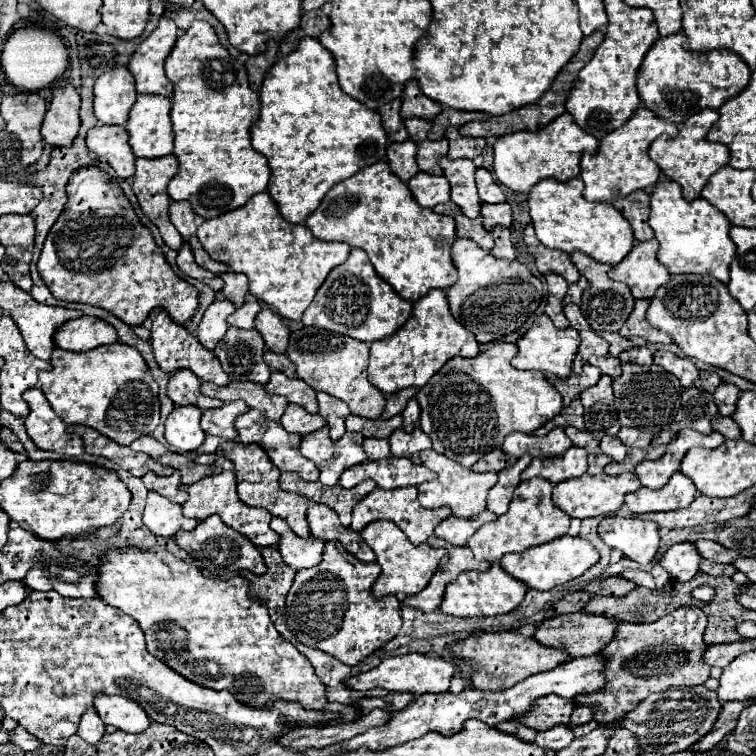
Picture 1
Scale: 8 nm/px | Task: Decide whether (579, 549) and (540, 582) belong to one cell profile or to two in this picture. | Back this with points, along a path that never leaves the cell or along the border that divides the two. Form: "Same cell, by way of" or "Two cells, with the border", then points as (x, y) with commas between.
Same cell, by way of (558, 564)

